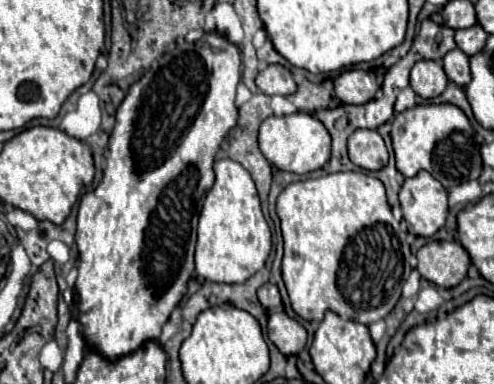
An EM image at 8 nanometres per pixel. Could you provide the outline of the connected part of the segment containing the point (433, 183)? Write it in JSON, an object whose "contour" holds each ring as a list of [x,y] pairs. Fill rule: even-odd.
{"contour":[[[428,172],[406,178],[400,190],[400,206],[404,222],[418,236],[434,236],[448,216],[448,194],[444,186]]]}

